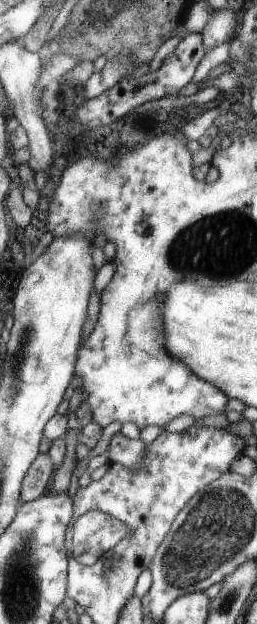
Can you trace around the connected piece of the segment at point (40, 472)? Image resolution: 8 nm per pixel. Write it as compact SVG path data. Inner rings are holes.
M39 453L38 457L31 462L30 468L22 480L22 502L34 500L37 496L46 493L54 470L49 456Z

